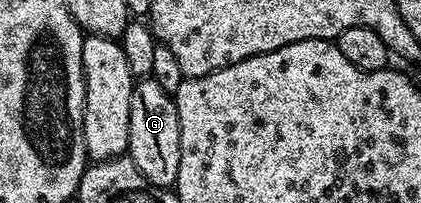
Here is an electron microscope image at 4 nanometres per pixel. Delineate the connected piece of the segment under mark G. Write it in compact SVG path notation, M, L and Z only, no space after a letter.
M150 76L141 77L132 88L132 95L130 96L130 132L128 133L126 154L127 157L132 159L132 162L138 168L138 172L142 172L142 176L146 176L146 180L150 180L152 186L175 187L178 164L180 163L178 108L176 107L175 97L168 94L166 88L162 88L162 84L158 84L158 80L154 80Z

